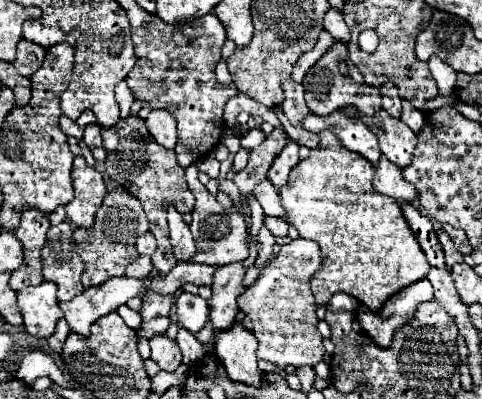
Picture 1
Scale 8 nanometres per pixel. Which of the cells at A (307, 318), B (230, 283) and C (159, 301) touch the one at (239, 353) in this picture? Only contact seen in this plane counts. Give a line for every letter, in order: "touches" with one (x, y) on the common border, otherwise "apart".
A: touches (257, 343)
B: touches (225, 330)
C: apart

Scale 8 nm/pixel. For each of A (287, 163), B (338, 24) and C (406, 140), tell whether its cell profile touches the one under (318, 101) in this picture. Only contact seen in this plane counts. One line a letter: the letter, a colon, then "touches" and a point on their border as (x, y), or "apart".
A: apart
B: touches (341, 42)
C: touches (359, 111)

